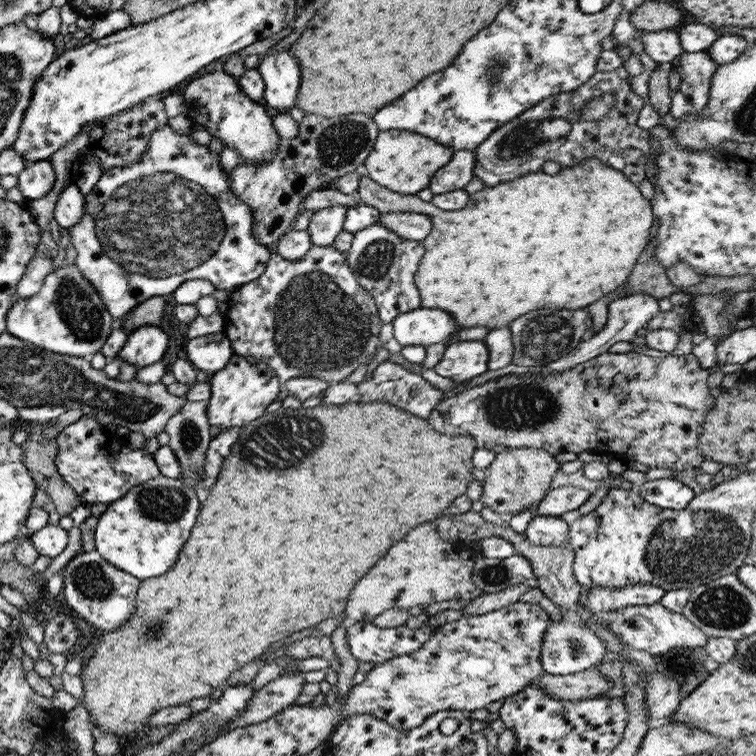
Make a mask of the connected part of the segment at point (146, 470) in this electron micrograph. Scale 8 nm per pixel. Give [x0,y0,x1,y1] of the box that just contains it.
[55,415,161,506]

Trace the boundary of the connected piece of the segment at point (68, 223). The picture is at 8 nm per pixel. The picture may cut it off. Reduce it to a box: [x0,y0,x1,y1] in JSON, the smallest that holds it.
[53,182,86,229]

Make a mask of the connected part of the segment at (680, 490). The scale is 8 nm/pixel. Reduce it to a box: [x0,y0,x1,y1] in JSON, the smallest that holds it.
[639,477,695,511]

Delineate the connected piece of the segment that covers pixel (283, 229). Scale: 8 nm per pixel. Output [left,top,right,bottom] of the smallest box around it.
[229,114,380,247]

